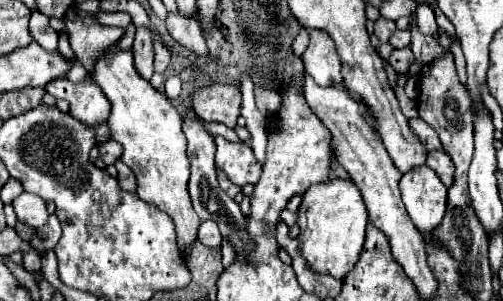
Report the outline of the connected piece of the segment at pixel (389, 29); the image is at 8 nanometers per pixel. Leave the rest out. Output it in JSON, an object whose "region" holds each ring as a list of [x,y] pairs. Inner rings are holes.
{"region":[[[379,17],[379,19],[375,21],[375,35],[379,37],[379,41],[381,41],[381,43],[387,43],[395,29],[397,29],[397,27],[395,27],[395,21],[391,21],[391,19]]]}

